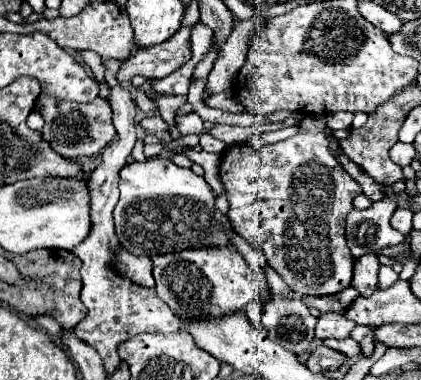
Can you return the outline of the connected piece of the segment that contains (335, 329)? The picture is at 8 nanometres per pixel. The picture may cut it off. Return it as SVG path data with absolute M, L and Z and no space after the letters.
M326 312L326 314L322 314L319 317L315 337L320 340L346 338L346 336L350 336L352 328L356 328L356 324L350 322L350 320L346 320L342 314L338 314L338 312Z

